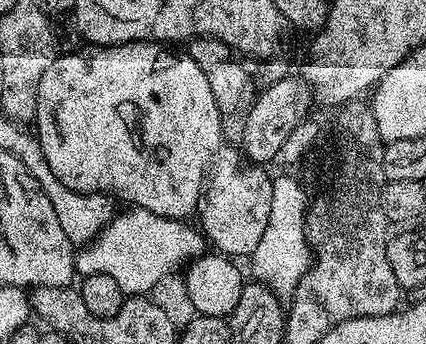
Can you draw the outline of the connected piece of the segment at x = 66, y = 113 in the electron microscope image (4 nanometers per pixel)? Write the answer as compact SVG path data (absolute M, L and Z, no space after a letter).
M144 41L141 43L122 43L116 47L97 47L94 45L88 46L86 48L88 51L75 51L72 55L60 54L53 61L53 65L49 65L49 69L45 69L45 73L41 77L41 85L39 86L39 92L37 93L37 113L33 120L34 130L37 132L37 138L41 149L45 153L45 161L49 161L49 169L53 169L53 174L57 176L57 181L61 181L61 185L69 185L69 189L74 191L86 191L88 193L102 193L105 195L114 196L116 200L122 201L124 199L125 204L130 205L132 208L143 207L145 210L151 210L155 214L160 214L161 217L173 218L180 220L190 220L191 214L199 207L199 198L203 195L203 203L207 207L203 207L199 211L199 221L197 221L198 226L201 228L203 235L206 236L208 244L212 248L221 249L222 254L228 257L238 257L237 255L243 255L243 257L250 257L253 253L253 249L257 249L257 241L261 241L261 237L265 233L265 225L269 225L269 209L273 205L273 185L271 184L272 176L270 174L266 175L264 168L259 165L246 165L247 167L242 167L239 164L239 159L241 160L241 155L238 150L235 151L233 148L227 144L227 139L223 136L223 123L225 123L225 117L221 112L218 111L217 102L214 100L213 92L209 87L209 81L207 80L207 72L203 71L197 62L193 61L193 57L184 53L182 50L176 49L171 45L164 45L162 43L156 43L154 41Z

